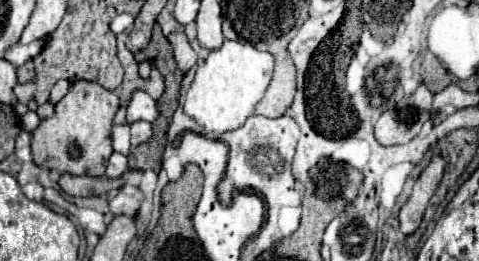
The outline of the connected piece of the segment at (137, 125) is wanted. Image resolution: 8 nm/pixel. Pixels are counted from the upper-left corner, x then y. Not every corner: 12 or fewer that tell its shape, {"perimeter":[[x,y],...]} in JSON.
{"perimeter":[[150,122],[132,124],[132,144],[144,144],[152,136]]}

